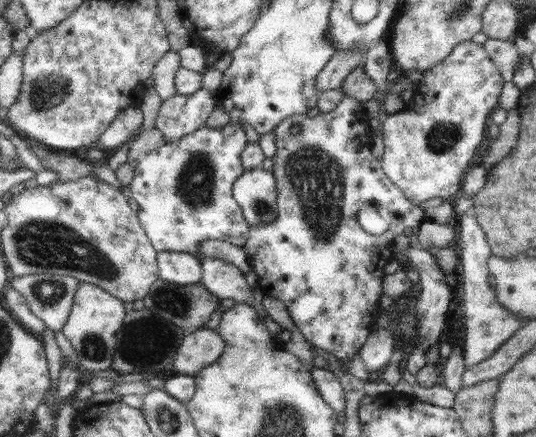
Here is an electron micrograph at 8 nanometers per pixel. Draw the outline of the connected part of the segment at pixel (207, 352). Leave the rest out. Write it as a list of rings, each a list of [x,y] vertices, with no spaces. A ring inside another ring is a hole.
[[[198,329],[185,336],[172,364],[178,375],[195,376],[215,363],[226,350],[224,337],[217,330]]]

